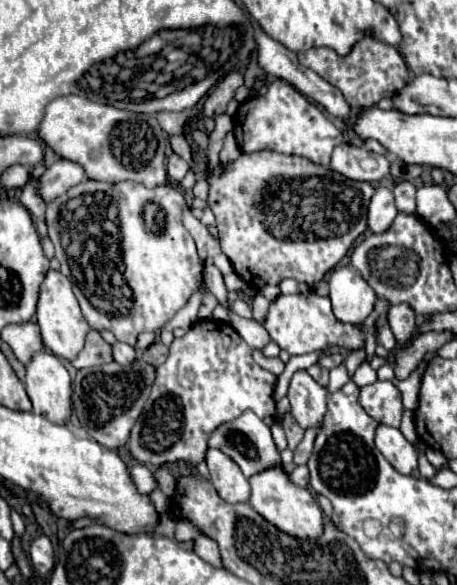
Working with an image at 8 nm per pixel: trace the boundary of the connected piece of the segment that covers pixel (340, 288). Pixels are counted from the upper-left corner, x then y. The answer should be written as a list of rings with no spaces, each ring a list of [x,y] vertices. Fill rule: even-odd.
[[[339,266],[329,278],[333,314],[341,322],[361,324],[373,310],[377,300],[373,288],[361,278],[361,274],[351,266]]]

